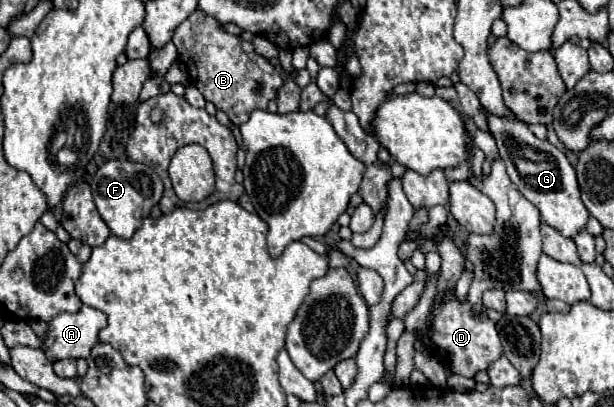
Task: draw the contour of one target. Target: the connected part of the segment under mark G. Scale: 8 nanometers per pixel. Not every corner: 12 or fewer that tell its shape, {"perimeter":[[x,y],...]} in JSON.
{"perimeter":[[488,113],[518,191],[564,237],[586,227],[568,157]]}

